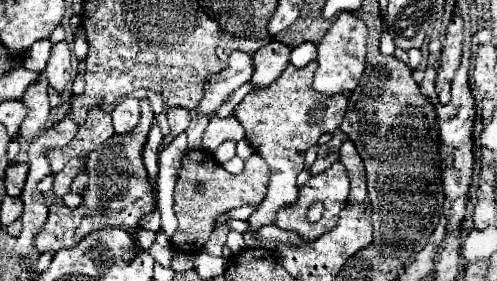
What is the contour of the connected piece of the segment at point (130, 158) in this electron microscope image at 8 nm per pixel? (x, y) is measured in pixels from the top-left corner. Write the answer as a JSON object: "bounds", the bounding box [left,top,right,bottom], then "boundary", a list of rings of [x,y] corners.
{"bounds":[40,100,156,250],"boundary":[[[140,100],[140,104],[142,104],[142,118],[136,130],[128,136],[114,134],[110,140],[106,140],[106,144],[102,144],[90,154],[88,184],[82,194],[82,204],[76,210],[70,210],[64,204],[50,206],[48,220],[40,232],[42,250],[74,248],[84,236],[98,232],[102,228],[122,228],[132,236],[140,230],[140,220],[156,208],[156,190],[152,188],[148,172],[142,162],[142,148],[148,140],[148,132],[154,122],[154,112],[148,100]]]}

